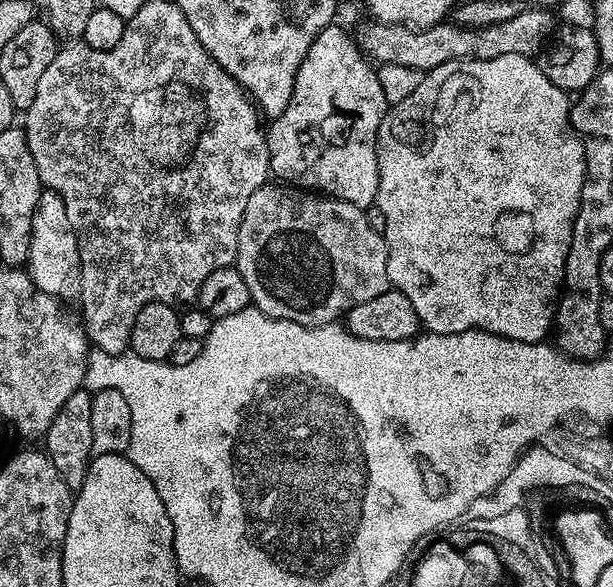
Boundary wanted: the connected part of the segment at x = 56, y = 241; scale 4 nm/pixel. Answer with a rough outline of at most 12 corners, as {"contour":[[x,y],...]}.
{"contour":[[61,195],[33,215],[26,272],[71,303],[83,292],[77,235]]}

